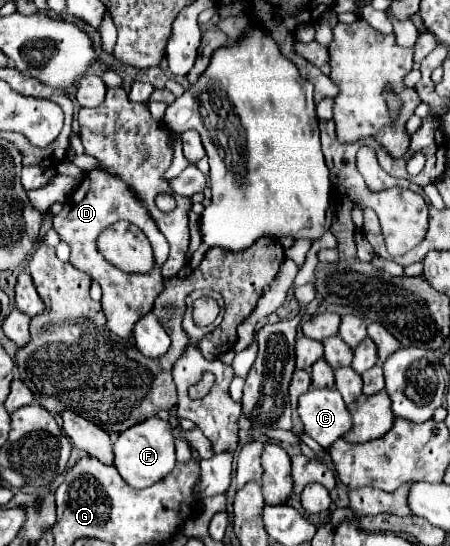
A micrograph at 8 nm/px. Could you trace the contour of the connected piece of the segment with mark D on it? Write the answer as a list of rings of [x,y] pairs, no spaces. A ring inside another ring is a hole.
[[[92,169],[84,175],[82,183],[68,197],[62,213],[54,217],[54,229],[60,237],[60,241],[70,247],[70,263],[76,269],[88,273],[96,283],[100,283],[102,307],[104,307],[104,313],[108,319],[108,323],[106,323],[108,329],[120,337],[130,337],[132,325],[144,313],[148,313],[152,309],[152,303],[162,289],[160,267],[164,265],[164,261],[168,257],[168,241],[156,229],[156,225],[150,219],[144,205],[138,199],[134,199],[130,189],[122,181],[102,173],[98,169]],[[118,221],[128,221],[146,233],[146,237],[152,245],[152,251],[154,251],[154,267],[150,273],[124,273],[118,267],[114,267],[112,263],[108,263],[104,259],[104,255],[98,251],[96,239],[100,237],[100,233],[104,229],[108,229],[108,225],[114,225]]]

